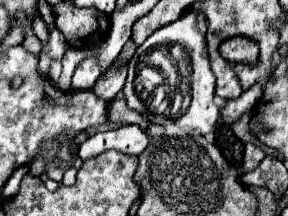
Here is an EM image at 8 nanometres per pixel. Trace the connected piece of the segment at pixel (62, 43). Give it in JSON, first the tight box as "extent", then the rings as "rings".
{"extent":[37,28,69,76],"rings":[[[55,28],[55,30],[49,34],[47,48],[41,50],[37,72],[39,72],[41,76],[47,76],[47,74],[49,74],[49,68],[51,68],[51,62],[53,62],[53,60],[61,60],[63,54],[67,52],[67,48],[69,48],[69,46],[67,46],[65,36]]]}

